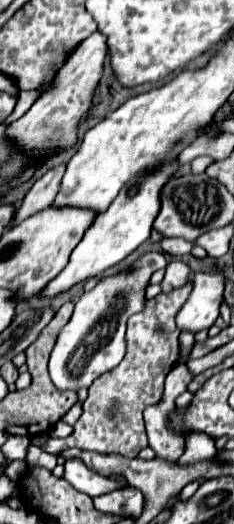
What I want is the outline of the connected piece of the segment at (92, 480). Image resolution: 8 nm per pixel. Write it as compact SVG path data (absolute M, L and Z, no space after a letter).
M66 461L66 473L64 479L74 485L78 491L90 495L92 499L98 495L106 495L112 493L116 489L122 489L124 483L110 479L110 477L102 477L94 471L90 471L86 465L82 465L80 461Z

